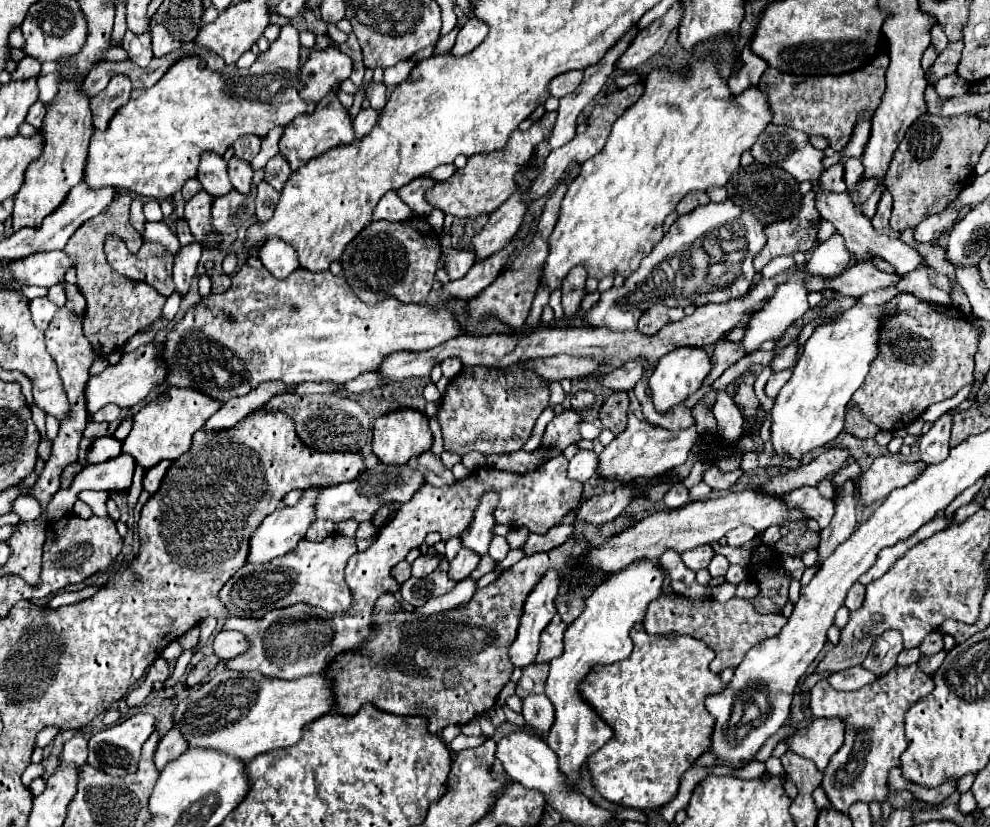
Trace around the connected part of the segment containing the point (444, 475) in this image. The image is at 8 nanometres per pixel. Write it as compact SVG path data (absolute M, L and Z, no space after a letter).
M423 452L421 456L411 458L407 465L412 468L419 470L425 480L433 486L451 486L455 484L455 478L451 474L449 468L445 468L439 460L439 456L433 456L431 452Z

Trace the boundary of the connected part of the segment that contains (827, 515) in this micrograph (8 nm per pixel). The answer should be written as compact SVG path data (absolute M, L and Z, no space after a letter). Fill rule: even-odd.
M803 486L785 494L773 494L785 502L787 508L799 508L807 518L815 518L821 528L831 522L833 516L833 500L823 498L815 486Z

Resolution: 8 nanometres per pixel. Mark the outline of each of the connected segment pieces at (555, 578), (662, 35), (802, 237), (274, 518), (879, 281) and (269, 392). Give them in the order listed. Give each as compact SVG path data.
M549 568L529 592L523 604L517 638L509 648L509 656L515 666L527 666L535 662L535 652L539 650L539 634L555 616L553 600L557 596L559 584L561 584L561 572Z
M677 2L671 8L671 12L667 12L663 18L651 22L647 28L643 28L635 36L635 40L629 44L625 54L615 62L615 70L623 70L623 72L633 70L639 64L643 64L647 58L657 54L663 48L669 32L677 28L679 18L681 18L681 8L679 8L679 2Z
M809 194L803 200L801 214L795 220L785 220L765 228L765 246L755 254L753 266L759 274L765 264L777 256L789 256L793 252L809 252L817 242L817 222L819 212L815 212L815 202L809 200Z
M309 488L309 490L305 490L305 496L299 500L297 506L293 506L293 508L281 508L281 510L275 510L273 514L269 514L259 524L259 528L253 530L253 534L249 538L247 564L265 564L265 562L269 562L273 558L285 556L285 552L289 552L291 548L295 548L295 544L305 536L309 524L315 520L315 516L313 516L315 496L317 496L317 488Z
M859 262L851 268L847 268L835 280L811 280L811 284L807 284L807 290L821 292L823 288L831 288L843 296L863 296L871 290L897 286L899 282L901 282L899 274L895 274L895 272L887 274L887 272L877 270L871 262Z
M263 384L261 388L257 388L255 392L249 392L247 396L239 396L239 398L231 398L229 402L225 402L205 424L205 430L227 430L231 426L235 426L241 418L245 418L249 412L253 412L255 408L259 408L263 402L271 400L271 396L281 394L281 392L289 392L293 386L283 386L283 384Z

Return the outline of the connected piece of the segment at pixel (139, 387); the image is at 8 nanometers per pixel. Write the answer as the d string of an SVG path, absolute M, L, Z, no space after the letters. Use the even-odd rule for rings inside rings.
M143 344L137 350L123 354L119 364L107 366L99 376L91 376L87 382L87 412L97 412L105 404L117 404L119 408L131 408L155 388L163 384L163 364L159 364L159 350L153 344Z

